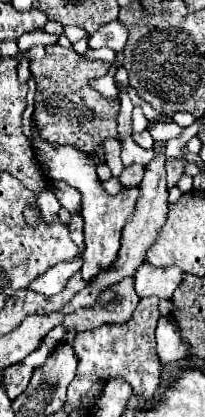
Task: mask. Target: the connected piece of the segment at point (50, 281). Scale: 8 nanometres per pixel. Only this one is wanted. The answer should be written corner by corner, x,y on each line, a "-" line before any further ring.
81,254
75,256
75,260
63,260
55,266
51,266
43,276
39,276
39,280
33,280
29,284
29,290
41,292
41,294
47,294
47,296
55,296
63,290
69,276
73,272
77,272
79,268
81,268

